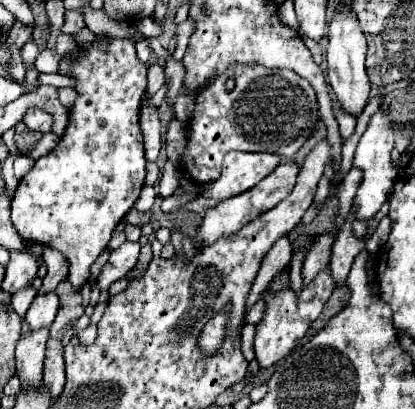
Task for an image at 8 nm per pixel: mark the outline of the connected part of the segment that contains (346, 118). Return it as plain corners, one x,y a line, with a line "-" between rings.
333,109
333,112
339,124
339,130
342,139
351,137
355,131
356,118
352,115
344,114
338,109

